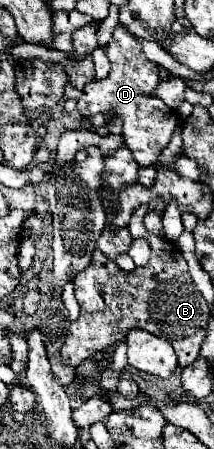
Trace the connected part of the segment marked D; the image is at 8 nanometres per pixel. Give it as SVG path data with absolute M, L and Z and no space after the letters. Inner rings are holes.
M123 25L113 31L113 39L105 53L109 61L113 61L111 73L107 79L91 83L91 105L83 97L79 101L79 111L81 115L105 113L111 117L121 117L125 121L125 145L133 151L133 157L141 167L151 167L159 161L161 151L169 145L175 129L181 125L181 119L177 111L169 109L161 99L149 97L149 93L159 83L159 67L147 61L141 45Z

